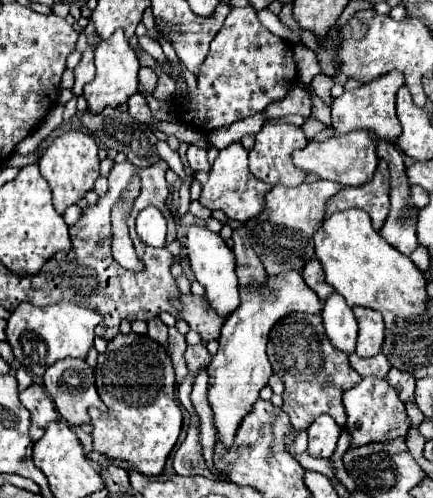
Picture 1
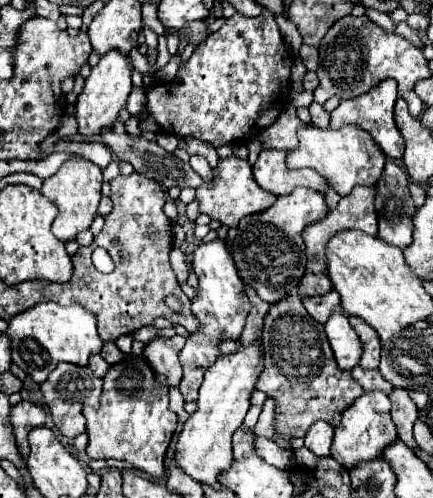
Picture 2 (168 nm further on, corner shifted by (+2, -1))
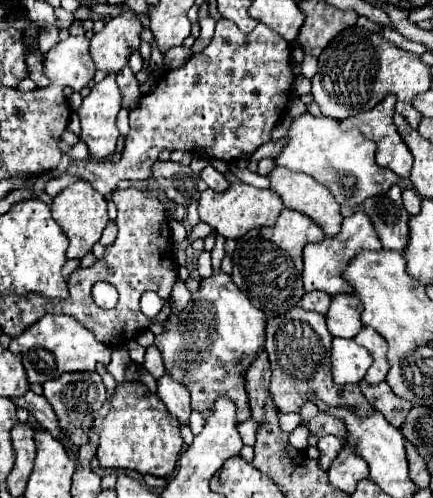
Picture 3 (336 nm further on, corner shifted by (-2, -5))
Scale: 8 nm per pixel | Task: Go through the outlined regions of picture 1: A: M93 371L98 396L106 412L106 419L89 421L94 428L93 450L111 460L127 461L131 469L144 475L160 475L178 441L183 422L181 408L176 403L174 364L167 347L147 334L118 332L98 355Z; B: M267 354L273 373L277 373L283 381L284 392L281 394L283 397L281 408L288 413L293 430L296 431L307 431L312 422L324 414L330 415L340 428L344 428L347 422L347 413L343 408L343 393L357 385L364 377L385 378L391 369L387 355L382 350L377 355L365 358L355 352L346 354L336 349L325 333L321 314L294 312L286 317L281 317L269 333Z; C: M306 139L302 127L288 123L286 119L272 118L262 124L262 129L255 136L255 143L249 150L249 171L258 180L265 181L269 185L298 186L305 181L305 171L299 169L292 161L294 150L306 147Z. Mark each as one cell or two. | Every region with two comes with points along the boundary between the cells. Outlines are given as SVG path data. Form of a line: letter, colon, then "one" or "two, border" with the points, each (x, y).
A: one
B: two, border (348, 354), (349, 364), (362, 378)
C: one

